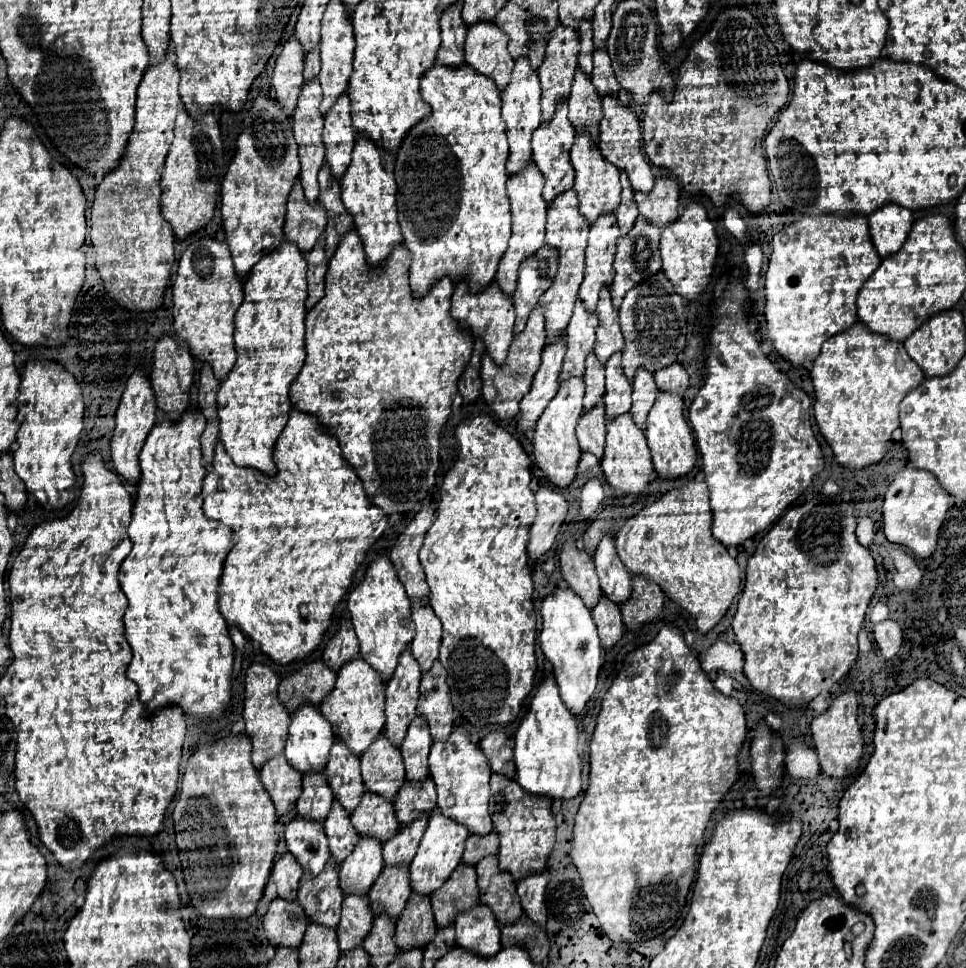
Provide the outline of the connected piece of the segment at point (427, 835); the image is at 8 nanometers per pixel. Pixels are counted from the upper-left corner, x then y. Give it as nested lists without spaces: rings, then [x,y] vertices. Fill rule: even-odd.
[[[439,811],[431,813],[429,825],[423,833],[417,855],[415,855],[415,859],[409,867],[411,869],[411,887],[413,887],[413,891],[417,891],[419,895],[431,895],[433,891],[437,891],[449,879],[453,869],[461,863],[467,835],[469,835],[469,831],[465,831],[465,827],[461,827],[461,823],[453,823],[453,819],[447,819]]]

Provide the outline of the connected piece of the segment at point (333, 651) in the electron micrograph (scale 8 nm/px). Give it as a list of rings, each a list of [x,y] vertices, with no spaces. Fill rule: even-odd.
[[[351,617],[341,619],[337,633],[329,639],[323,657],[325,663],[329,663],[329,667],[333,671],[337,671],[345,661],[353,659],[359,655],[359,641],[357,641],[357,633],[353,631],[353,623]]]

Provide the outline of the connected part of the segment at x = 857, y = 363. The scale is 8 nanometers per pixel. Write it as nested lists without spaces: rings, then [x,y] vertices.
[[[863,321],[829,337],[813,361],[815,421],[831,445],[835,459],[851,469],[861,469],[883,459],[893,431],[899,427],[901,399],[925,379],[925,373],[909,359],[903,343],[879,333],[869,333]]]

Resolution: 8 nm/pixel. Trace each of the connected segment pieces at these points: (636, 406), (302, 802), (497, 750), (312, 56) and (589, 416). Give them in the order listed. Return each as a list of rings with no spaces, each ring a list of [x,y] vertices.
[[[641,367],[641,371],[637,371],[633,379],[633,405],[631,405],[631,415],[641,429],[645,429],[645,419],[649,415],[649,409],[653,407],[657,393],[659,389],[653,383],[653,375],[649,375],[645,367]]]
[[[303,775],[303,793],[297,801],[297,813],[315,821],[323,821],[329,813],[333,793],[325,775]]]
[[[489,731],[481,741],[481,749],[485,751],[489,759],[493,773],[501,773],[509,779],[515,779],[513,745],[511,745],[511,739],[503,731]]]
[[[319,47],[305,55],[305,81],[319,73]]]
[[[603,399],[597,403],[597,407],[589,409],[581,415],[577,423],[577,437],[583,451],[591,451],[601,459],[603,447],[605,447],[605,405]]]

